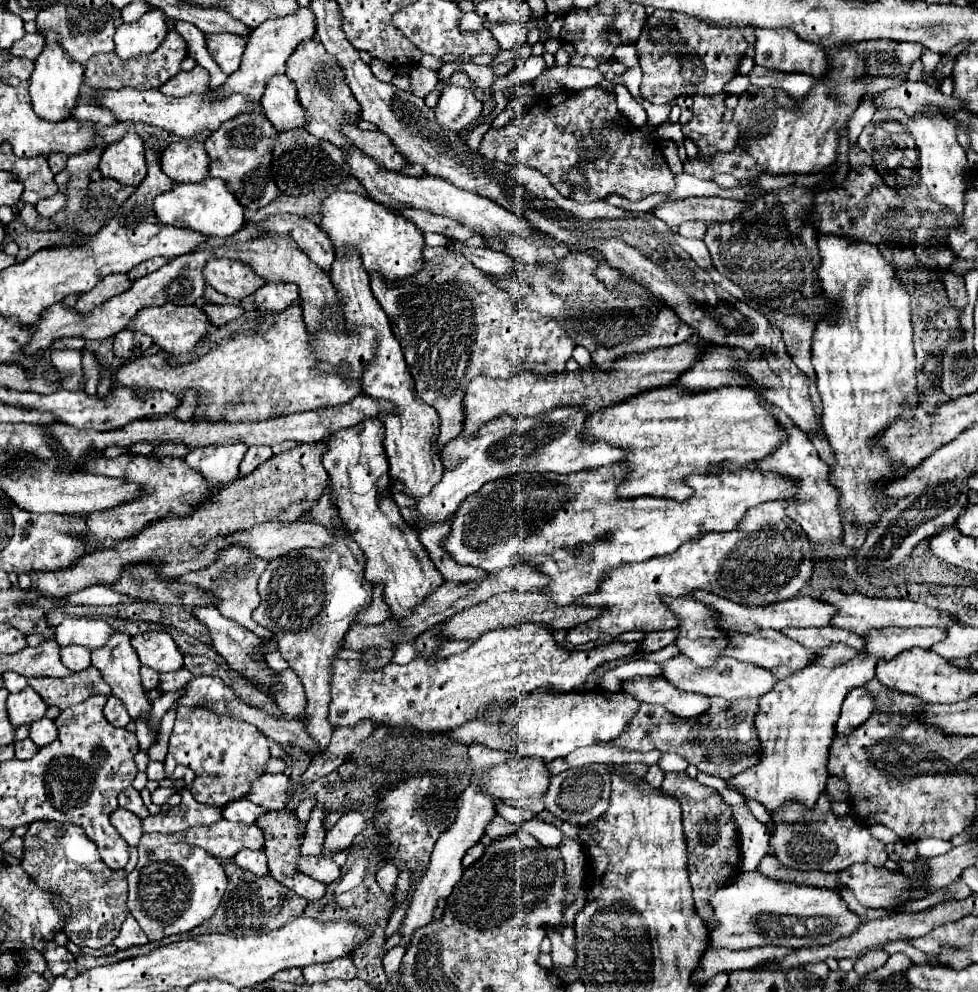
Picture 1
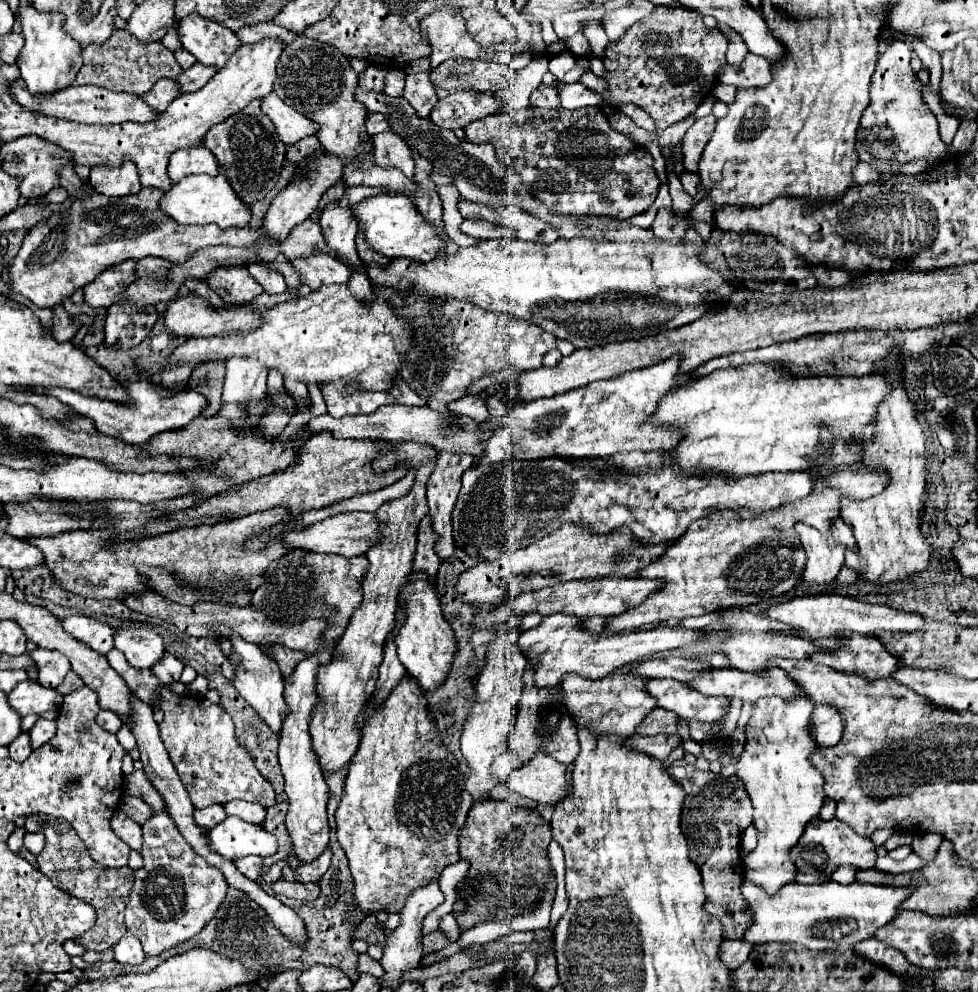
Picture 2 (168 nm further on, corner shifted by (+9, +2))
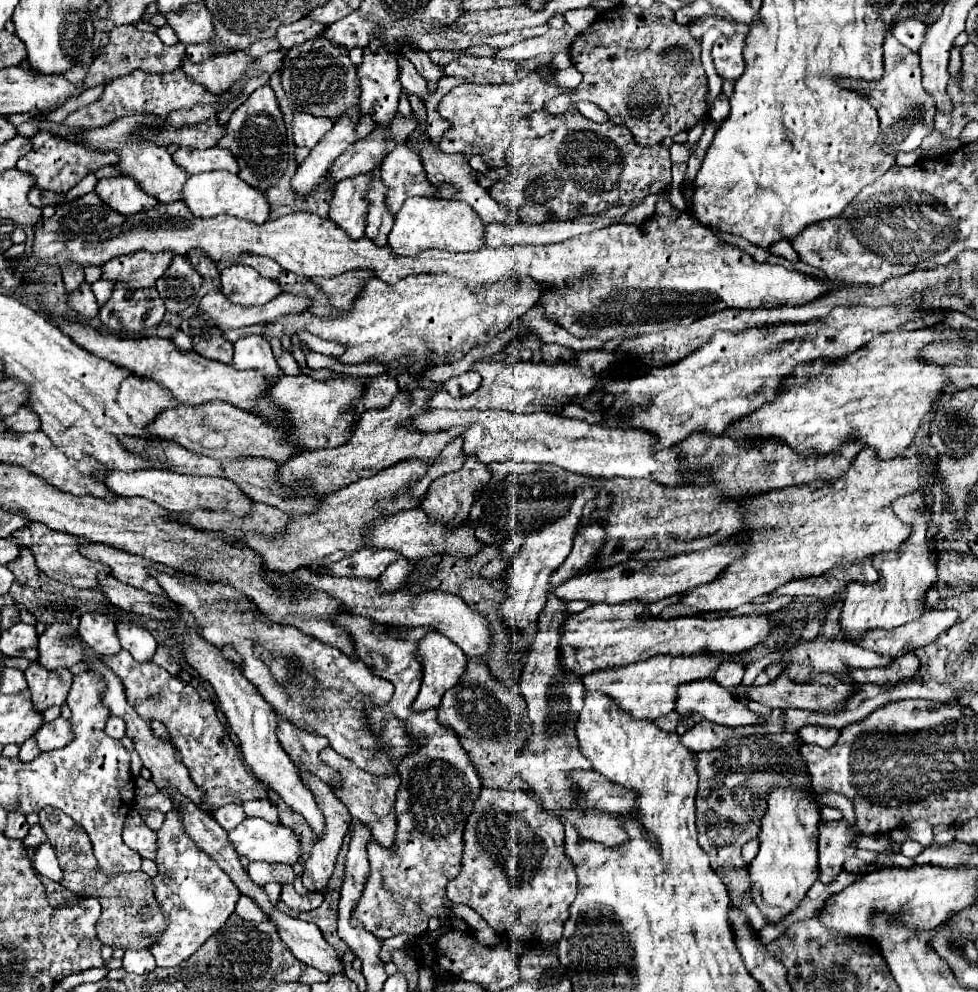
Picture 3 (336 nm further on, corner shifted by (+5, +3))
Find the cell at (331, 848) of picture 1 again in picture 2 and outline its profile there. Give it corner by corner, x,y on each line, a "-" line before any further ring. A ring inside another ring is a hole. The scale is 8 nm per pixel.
327,846
321,856
317,856
313,862
303,864
303,866
299,866
295,870
297,880
301,880
301,882
317,882
327,872
327,868
331,864
331,856
333,856
331,854
331,846

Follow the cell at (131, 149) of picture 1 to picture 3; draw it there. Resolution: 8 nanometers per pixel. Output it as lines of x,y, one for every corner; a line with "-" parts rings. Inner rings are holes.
133,177
101,179
97,183
95,193
99,195
99,199
103,203
107,203
113,211
117,211
121,215
133,215
133,213
149,211
151,207
155,207
159,203
153,195
143,193
139,181
135,181

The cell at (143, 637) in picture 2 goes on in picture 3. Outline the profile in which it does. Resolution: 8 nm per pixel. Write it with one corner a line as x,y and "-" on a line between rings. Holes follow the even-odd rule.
121,621
117,625
119,625
117,633
119,633
121,647
125,651
129,651
133,655
133,659
147,661
153,657
153,653
157,649
157,641
147,629
143,629
135,623
129,623
129,621

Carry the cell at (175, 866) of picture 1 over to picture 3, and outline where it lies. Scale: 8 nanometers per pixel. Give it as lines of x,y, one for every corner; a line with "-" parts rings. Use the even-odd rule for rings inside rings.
175,809
167,813
157,835
159,849
155,863
159,867
159,875
153,879
153,887
169,927
167,933
159,937
159,945
155,945
151,953
157,961
157,967
177,967
225,925
227,917
235,911
235,903
241,893
229,875
187,837
183,819
-
167,903
169,907
165,907

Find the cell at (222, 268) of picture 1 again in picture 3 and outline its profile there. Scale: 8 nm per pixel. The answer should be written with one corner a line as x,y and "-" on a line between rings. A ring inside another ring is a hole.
229,265
221,269
221,291
237,305
265,305
281,293
281,285
261,277
253,267

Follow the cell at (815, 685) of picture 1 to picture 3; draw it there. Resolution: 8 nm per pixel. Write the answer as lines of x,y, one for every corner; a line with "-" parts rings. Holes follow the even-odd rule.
791,787
773,789
769,797
769,809
761,821
759,831
761,847
757,857
749,863
753,903
765,914
769,925
781,923
785,917
785,909
795,909
819,877
817,869
819,823
821,823
819,809
815,801
811,801
811,797

